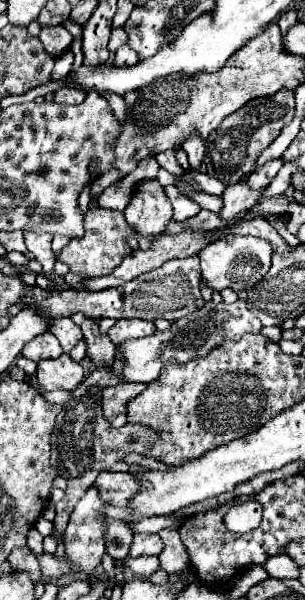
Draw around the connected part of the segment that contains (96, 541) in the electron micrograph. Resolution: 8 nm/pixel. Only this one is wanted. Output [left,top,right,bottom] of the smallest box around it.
[38,487,106,579]

